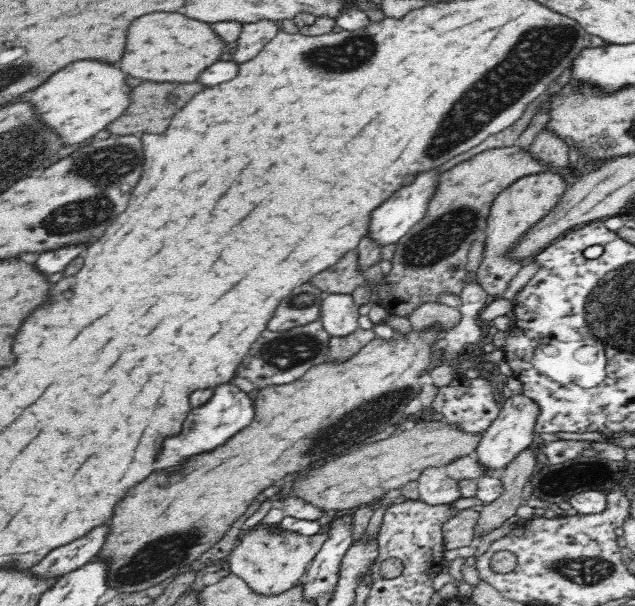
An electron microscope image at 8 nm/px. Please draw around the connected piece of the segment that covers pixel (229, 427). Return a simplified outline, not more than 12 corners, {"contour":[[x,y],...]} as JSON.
{"contour":[[231,381],[188,411],[158,464],[173,471],[252,424],[255,399]]}

